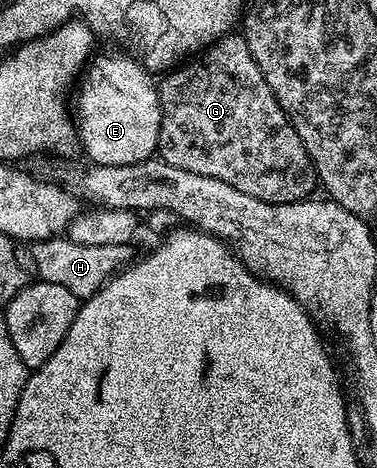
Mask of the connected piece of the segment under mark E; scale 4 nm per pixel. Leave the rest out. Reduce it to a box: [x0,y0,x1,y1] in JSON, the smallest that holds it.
[76,54,162,165]

